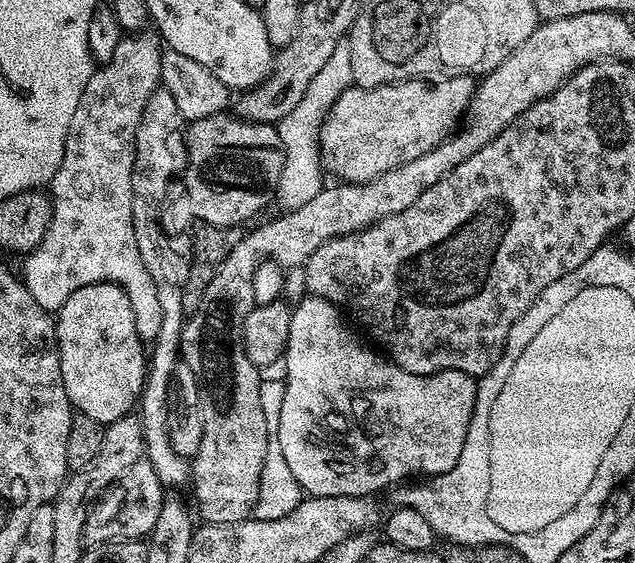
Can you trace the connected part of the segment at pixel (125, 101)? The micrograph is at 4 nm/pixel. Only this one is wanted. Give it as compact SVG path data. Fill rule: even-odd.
M140 31L135 35L121 36L118 47L114 47L114 55L110 55L110 59L99 67L93 68L90 83L86 83L86 91L82 91L82 99L78 99L74 119L70 119L64 158L50 186L50 227L46 227L42 243L38 243L38 247L23 258L24 273L22 272L24 286L30 291L30 295L34 295L38 307L49 311L58 311L62 303L66 303L66 299L70 299L70 295L78 291L78 287L103 281L122 286L128 293L130 307L134 307L134 323L144 343L154 342L158 327L162 327L162 303L158 303L158 287L154 279L150 279L146 263L142 263L142 255L138 255L138 239L134 239L132 168L136 128L150 95L161 84L161 52L160 34L155 31Z

